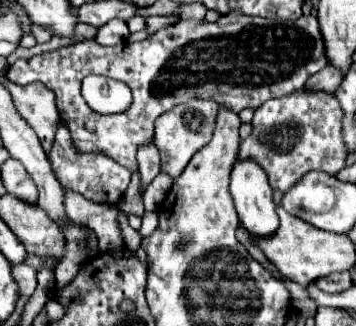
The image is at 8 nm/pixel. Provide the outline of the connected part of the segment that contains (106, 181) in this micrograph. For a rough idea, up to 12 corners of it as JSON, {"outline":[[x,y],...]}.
{"outline":[[64,122],[48,160],[66,190],[118,202],[130,170],[74,150]]}

